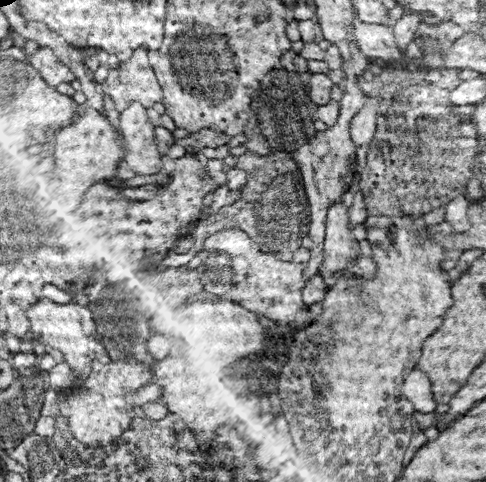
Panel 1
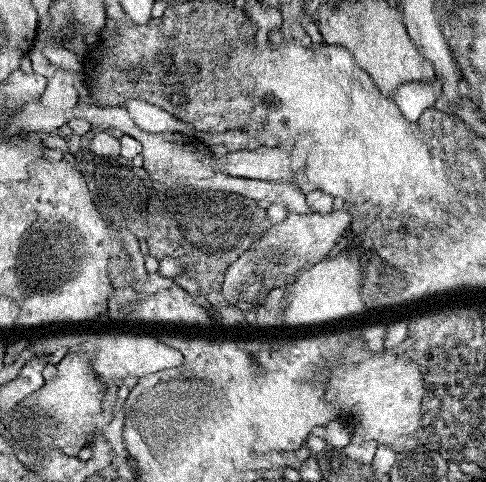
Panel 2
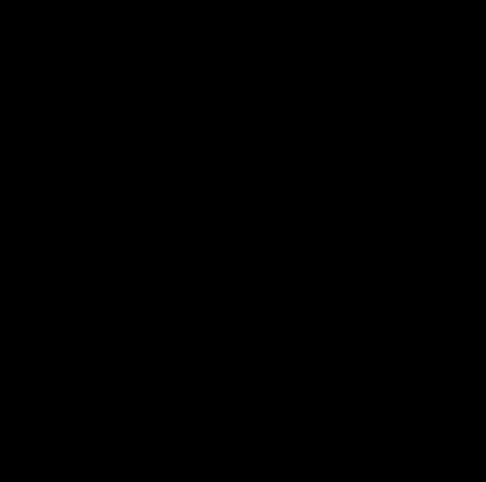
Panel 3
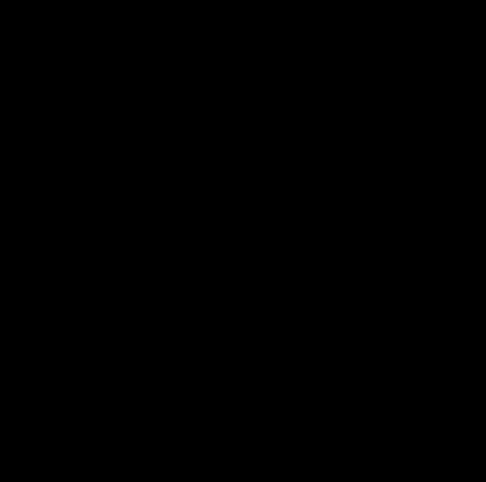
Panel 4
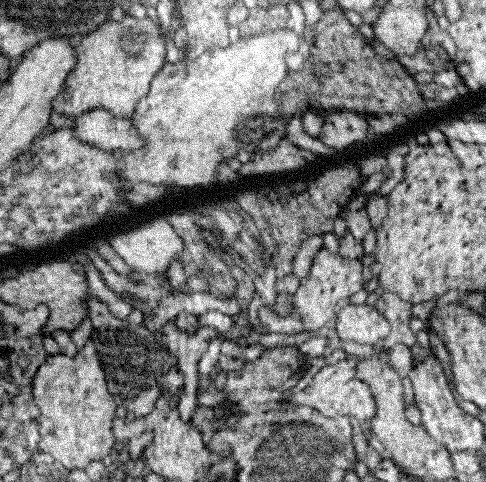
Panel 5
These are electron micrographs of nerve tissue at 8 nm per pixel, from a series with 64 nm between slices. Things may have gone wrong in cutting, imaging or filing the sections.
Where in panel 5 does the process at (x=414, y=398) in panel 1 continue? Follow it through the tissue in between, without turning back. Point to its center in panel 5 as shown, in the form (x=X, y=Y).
(x=100, y=127)

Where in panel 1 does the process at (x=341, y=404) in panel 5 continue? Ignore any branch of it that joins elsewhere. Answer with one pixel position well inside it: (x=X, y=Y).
(x=86, y=148)

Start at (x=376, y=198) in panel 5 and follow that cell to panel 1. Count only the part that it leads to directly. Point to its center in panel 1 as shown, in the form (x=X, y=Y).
(x=207, y=136)

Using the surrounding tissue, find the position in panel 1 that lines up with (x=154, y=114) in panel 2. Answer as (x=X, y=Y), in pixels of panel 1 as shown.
(x=366, y=129)

